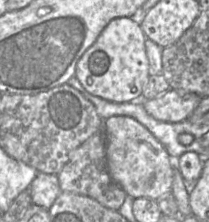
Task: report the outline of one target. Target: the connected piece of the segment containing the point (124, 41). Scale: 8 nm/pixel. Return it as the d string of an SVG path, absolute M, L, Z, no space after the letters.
M131 17L111 20L78 61L75 76L90 94L110 102L127 103L143 96L150 76L146 39L140 23Z

